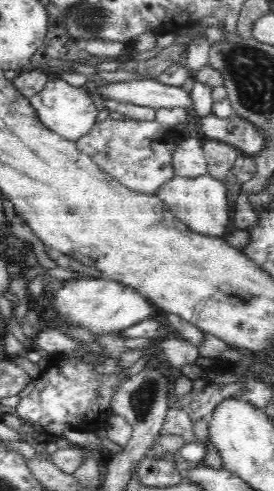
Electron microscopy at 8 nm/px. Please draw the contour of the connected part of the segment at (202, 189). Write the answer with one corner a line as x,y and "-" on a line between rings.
176,176
167,181
158,191
157,196
166,202
172,213
184,225
196,233
222,238
230,225
230,205
228,205
228,189
223,180
212,176
200,176
194,179

